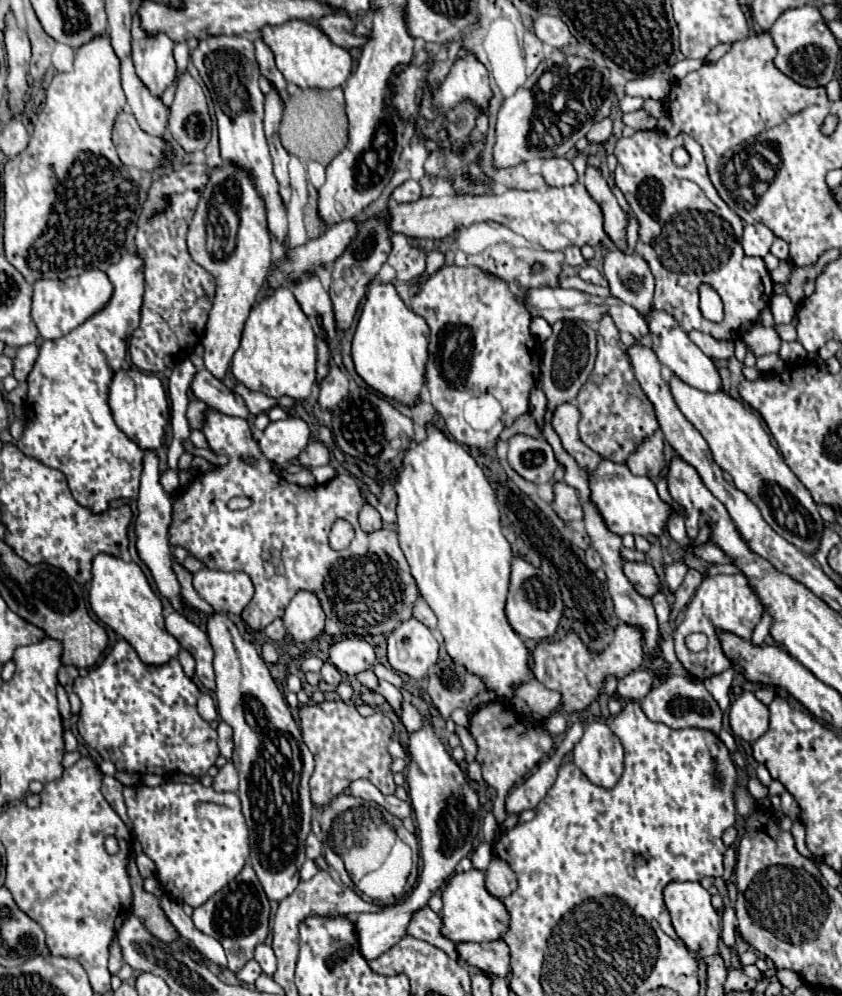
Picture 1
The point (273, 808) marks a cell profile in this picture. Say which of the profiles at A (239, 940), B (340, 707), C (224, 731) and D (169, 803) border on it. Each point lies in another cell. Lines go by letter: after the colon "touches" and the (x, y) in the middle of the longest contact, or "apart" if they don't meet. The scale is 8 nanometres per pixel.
A: touches (259, 880)
B: touches (314, 763)
C: touches (232, 734)
D: touches (245, 823)

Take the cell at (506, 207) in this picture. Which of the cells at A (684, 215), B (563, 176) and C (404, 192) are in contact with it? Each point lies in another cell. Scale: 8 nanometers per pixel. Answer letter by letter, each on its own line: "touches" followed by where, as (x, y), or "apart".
A: apart
B: touches (563, 186)
C: touches (406, 202)

